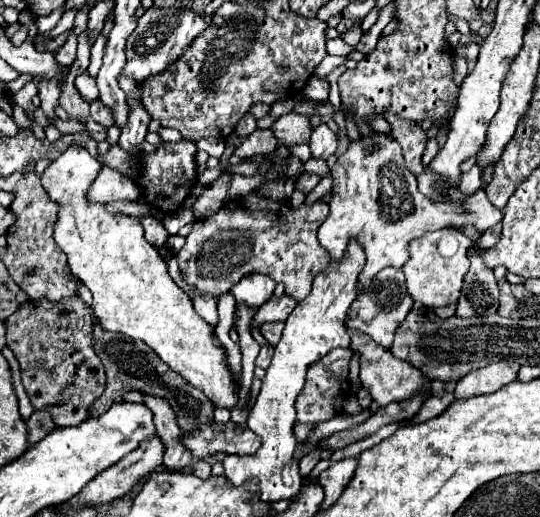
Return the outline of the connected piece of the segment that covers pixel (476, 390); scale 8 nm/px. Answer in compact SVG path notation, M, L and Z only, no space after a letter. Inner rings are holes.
M498 361L492 365L486 365L484 369L476 369L472 373L468 373L466 377L462 377L456 385L456 397L458 399L468 399L468 397L476 397L476 395L486 395L486 393L494 393L500 387L516 381L518 377L518 369L514 363L510 361Z

